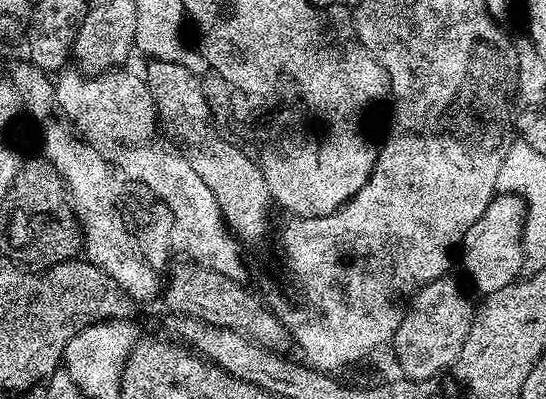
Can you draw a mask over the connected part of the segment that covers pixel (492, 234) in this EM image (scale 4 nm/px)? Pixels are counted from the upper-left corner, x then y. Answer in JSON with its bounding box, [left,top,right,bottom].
[463,194,525,293]

